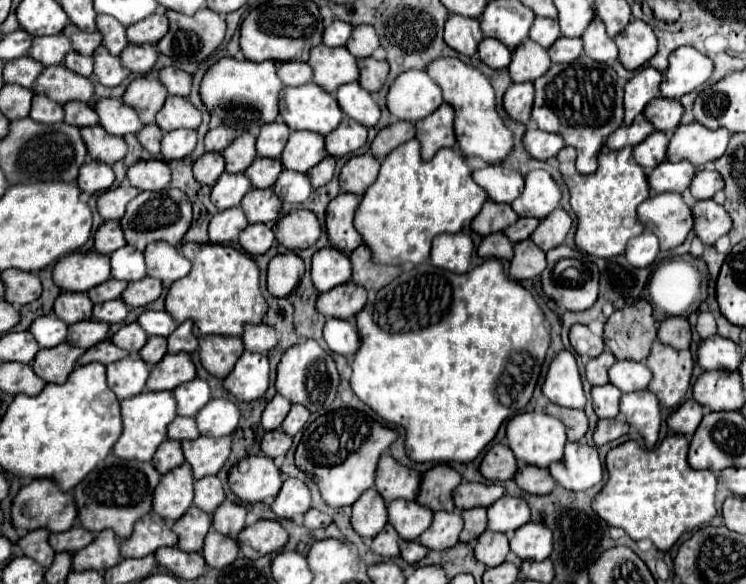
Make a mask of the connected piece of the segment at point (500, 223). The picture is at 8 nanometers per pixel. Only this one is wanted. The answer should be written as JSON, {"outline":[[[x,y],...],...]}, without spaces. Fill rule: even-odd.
{"outline":[[[486,201],[482,211],[474,217],[472,221],[472,229],[486,237],[490,233],[498,233],[504,231],[506,227],[510,227],[512,223],[518,221],[518,215],[514,213],[514,209],[510,205],[504,203],[494,203],[494,201]]]}

